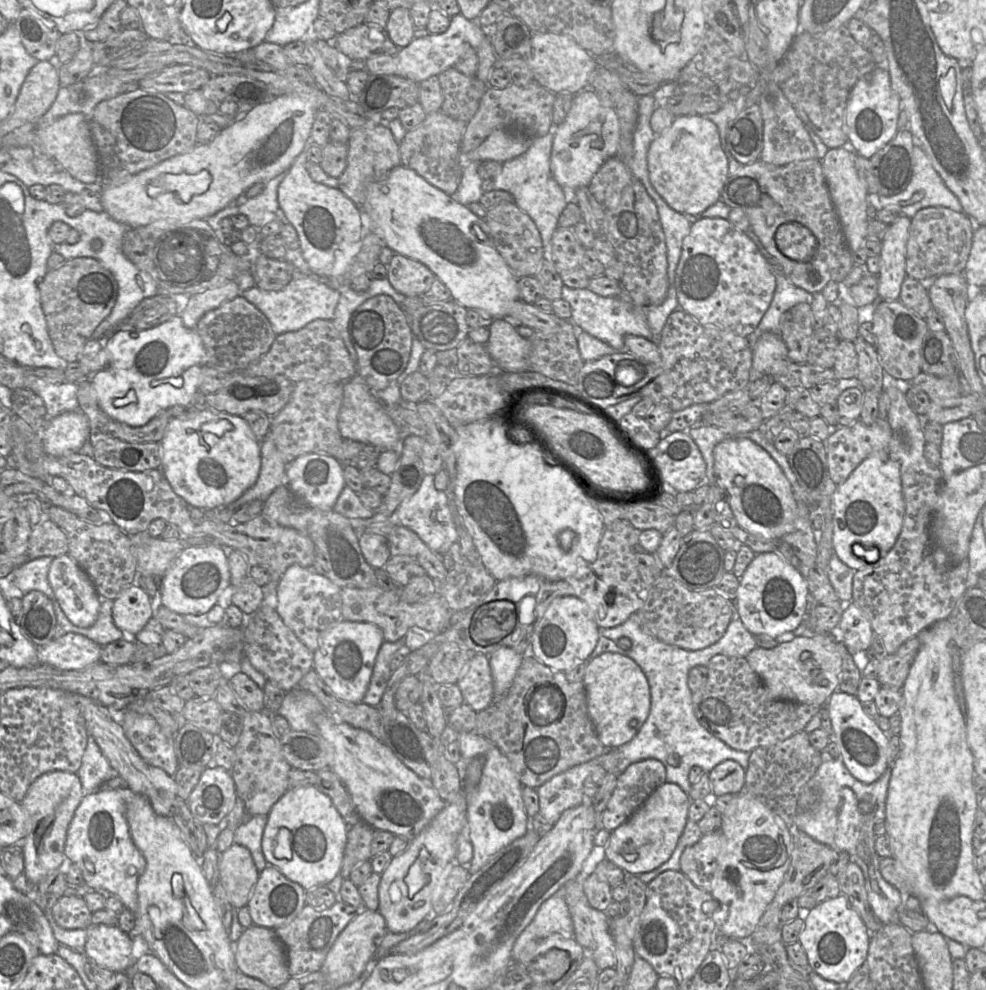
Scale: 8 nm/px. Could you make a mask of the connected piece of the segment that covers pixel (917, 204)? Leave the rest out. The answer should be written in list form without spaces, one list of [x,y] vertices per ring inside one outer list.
[[[915,144],[913,146],[913,175],[907,188],[895,196],[878,196],[875,193],[868,195],[868,202],[871,203],[877,210],[887,208],[895,210],[900,215],[904,215],[910,219],[920,209],[930,206],[943,206],[950,208],[956,212],[963,212],[962,205],[956,195],[945,185],[944,181],[934,169],[929,157],[922,148]]]

